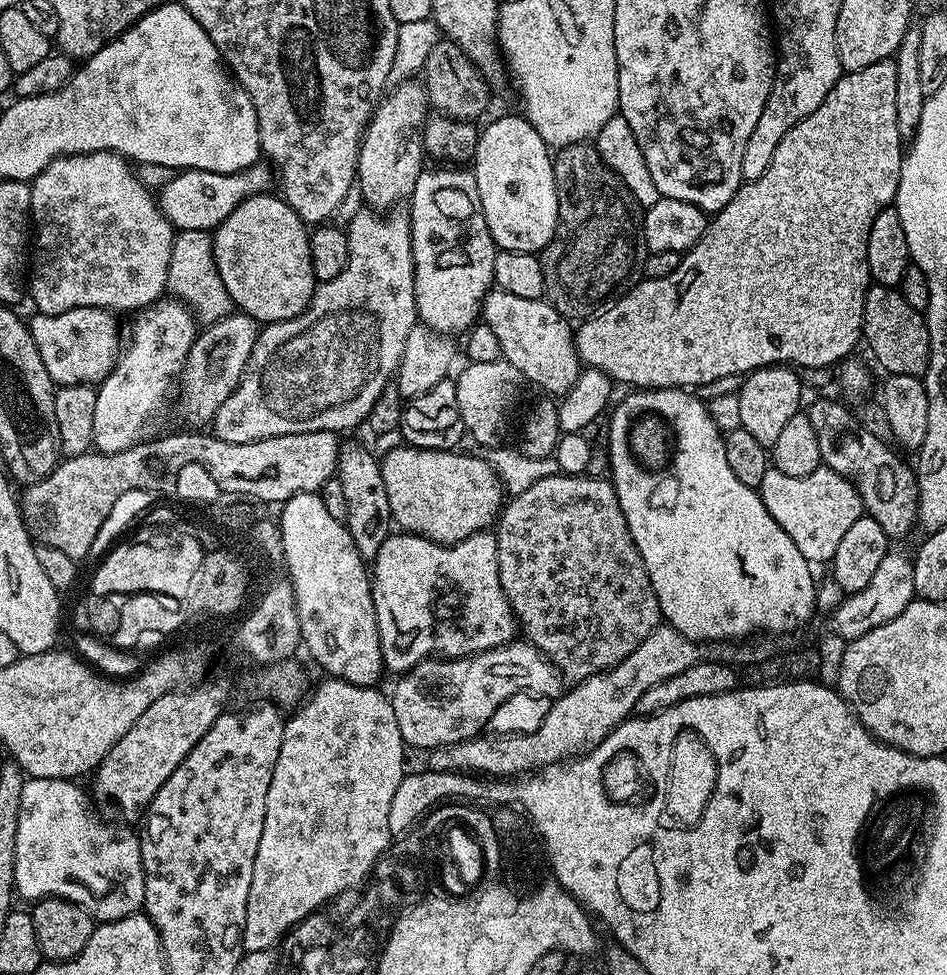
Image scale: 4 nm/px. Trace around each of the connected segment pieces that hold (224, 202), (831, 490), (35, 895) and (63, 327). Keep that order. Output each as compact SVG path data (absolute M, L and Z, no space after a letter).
M257 162L249 168L234 174L214 174L210 170L189 168L177 171L158 192L158 203L162 214L172 224L173 229L202 230L211 233L220 227L221 222L238 207L245 203L249 196L267 193L273 187L274 172L267 163Z
M823 466L802 478L790 478L776 468L769 467L758 491L766 510L770 510L770 518L774 518L774 522L778 522L778 526L790 534L798 550L802 550L809 562L832 561L834 550L838 550L838 542L842 542L846 530L850 530L850 526L854 526L854 522L865 515L864 503L856 485Z
M28 778L22 786L21 808L18 810L17 841L14 842L14 892L27 902L35 902L49 896L59 896L62 900L74 902L82 910L92 916L93 921L107 922L133 916L144 907L144 871L142 870L142 854L140 853L140 837L132 832L127 823L113 822L94 810L87 791L79 788L79 783L70 780L55 780L54 778Z
M75 308L74 310L66 310L62 314L50 314L49 316L42 316L39 314L33 315L33 320L30 320L30 327L32 330L32 337L38 346L38 354L42 354L42 366L46 366L46 374L50 374L53 385L59 386L61 384L90 384L99 386L105 378L110 374L110 370L116 364L116 359L120 356L122 347L122 328L116 325L118 320L117 313L109 312L107 308Z

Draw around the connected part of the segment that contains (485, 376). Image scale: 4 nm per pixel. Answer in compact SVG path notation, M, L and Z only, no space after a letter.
M503 358L494 362L469 363L467 367L461 370L460 376L455 377L458 410L464 431L480 444L499 445L500 435L508 424L508 415L511 414L512 407L520 396L520 384L522 385L520 372L510 361Z

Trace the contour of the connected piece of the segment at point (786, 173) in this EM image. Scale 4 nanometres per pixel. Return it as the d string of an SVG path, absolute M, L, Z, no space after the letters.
M883 60L882 62L874 62L874 66L866 66L857 72L844 72L840 77L840 81L830 90L830 94L826 94L826 98L822 102L822 106L818 106L818 110L814 110L814 114L810 114L802 122L794 125L788 133L782 138L782 142L778 142L778 146L774 150L774 158L770 162L770 166L766 170L766 174L762 174L762 178L751 182L741 183L739 190L734 194L734 198L730 198L730 202L721 212L715 213L714 218L709 219L708 229L702 234L702 238L696 245L683 253L680 258L680 265L674 274L670 274L666 278L654 278L653 280L641 279L634 287L629 290L625 296L621 296L615 304L611 304L605 308L603 312L598 312L594 316L588 317L575 329L576 352L580 355L581 361L589 369L604 372L609 379L620 384L632 384L633 389L642 388L682 388L687 389L689 386L703 386L714 382L718 378L726 378L727 376L741 376L750 372L755 372L758 368L767 368L769 366L798 366L801 369L806 367L828 367L839 365L841 362L849 359L853 355L852 352L856 348L856 343L861 343L864 334L864 299L870 287L870 277L868 274L868 263L866 262L866 238L870 238L870 226L874 226L874 218L878 218L878 214L884 208L889 207L896 199L896 191L898 190L898 178L900 177L900 161L902 159L902 141L898 134L898 110L894 106L896 100L898 83L898 74L896 73L896 65L892 60Z

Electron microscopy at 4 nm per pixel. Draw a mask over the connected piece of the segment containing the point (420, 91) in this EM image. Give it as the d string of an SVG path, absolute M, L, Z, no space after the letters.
M409 78L391 90L388 97L385 95L375 105L360 137L360 153L356 156L355 183L358 190L360 186L361 198L368 203L365 205L372 210L392 210L403 205L411 197L426 161L422 133L430 116L430 105L423 83Z

